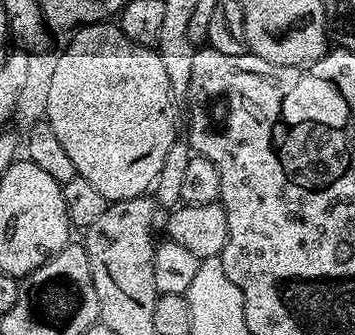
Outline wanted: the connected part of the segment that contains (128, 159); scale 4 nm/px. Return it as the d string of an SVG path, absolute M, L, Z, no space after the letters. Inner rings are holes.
M114 22L87 24L75 31L70 45L55 59L52 83L49 85L45 123L64 145L78 175L88 178L107 202L131 200L145 196L153 189L164 158L174 145L174 103L176 97L168 86L168 73L157 51L137 44L122 33Z

